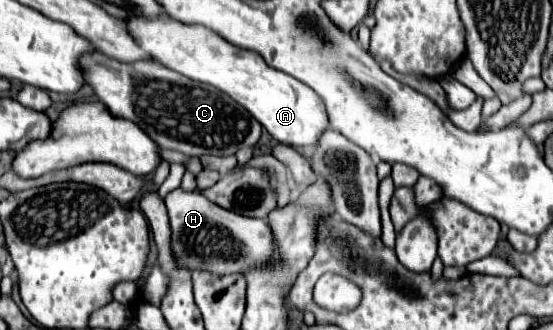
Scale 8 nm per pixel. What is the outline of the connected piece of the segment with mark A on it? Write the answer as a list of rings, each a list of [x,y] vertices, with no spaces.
[[[132,17],[126,21],[132,37],[138,45],[158,63],[174,69],[194,81],[214,85],[222,93],[240,103],[278,143],[290,147],[316,145],[324,129],[328,129],[328,117],[322,101],[304,83],[276,71],[262,61],[262,55],[238,49],[228,41],[222,41],[218,33],[210,33],[204,25],[182,25],[172,17]]]

